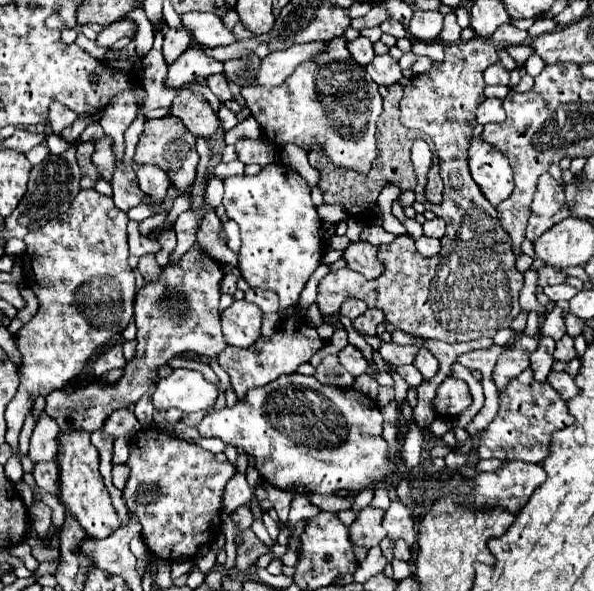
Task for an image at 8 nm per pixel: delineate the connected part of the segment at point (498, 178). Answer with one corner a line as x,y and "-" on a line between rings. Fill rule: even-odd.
474,136
468,146
468,164
474,182
492,206
498,206
510,196
514,188
512,168
500,150
484,142
480,136

